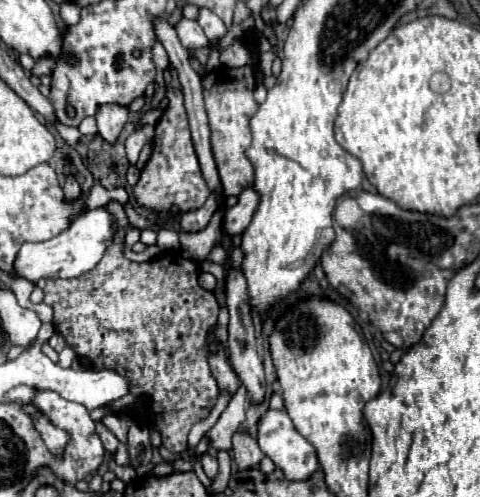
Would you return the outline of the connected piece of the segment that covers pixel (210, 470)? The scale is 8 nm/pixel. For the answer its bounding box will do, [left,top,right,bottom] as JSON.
[201,452,219,480]

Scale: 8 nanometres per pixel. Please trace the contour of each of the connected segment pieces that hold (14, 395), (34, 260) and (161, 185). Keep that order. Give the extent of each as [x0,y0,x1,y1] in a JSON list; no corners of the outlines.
[[7,386,37,402],[15,208,117,282],[133,88,211,214]]

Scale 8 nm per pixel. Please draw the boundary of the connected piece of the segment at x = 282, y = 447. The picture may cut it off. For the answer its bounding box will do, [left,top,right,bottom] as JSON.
[257,408,319,480]

